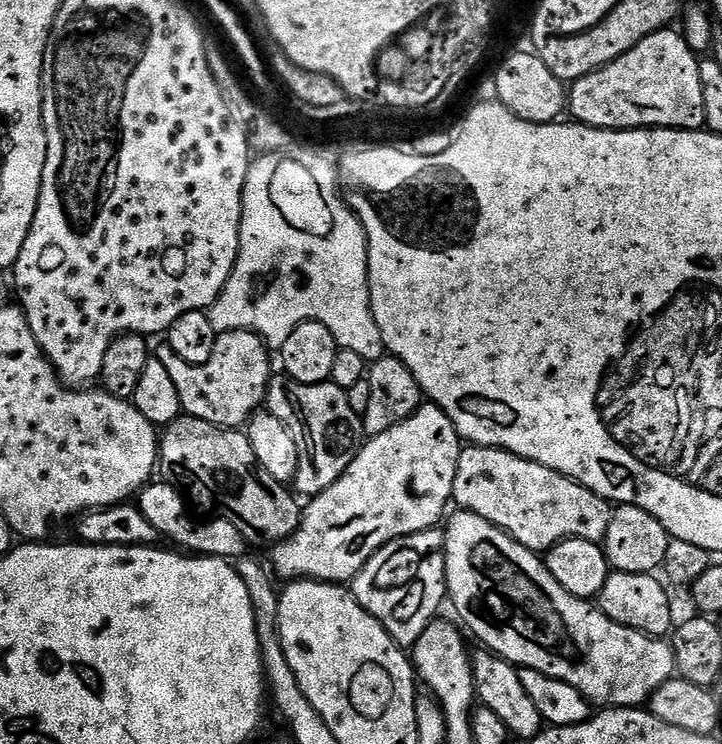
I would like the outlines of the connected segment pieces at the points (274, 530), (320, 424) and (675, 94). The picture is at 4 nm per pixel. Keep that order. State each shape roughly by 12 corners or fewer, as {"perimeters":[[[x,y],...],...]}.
{"perimeters":[[[181,414],[158,472],[249,545],[300,525],[247,435]],[[287,374],[266,408],[298,442],[294,488],[334,486],[360,453],[347,391]],[[650,34],[575,81],[590,128],[705,127],[700,60]]]}

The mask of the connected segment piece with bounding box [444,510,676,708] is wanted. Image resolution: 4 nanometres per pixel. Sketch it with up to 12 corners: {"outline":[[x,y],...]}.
{"outline":[[473,512],[444,528],[447,599],[489,652],[604,708],[676,676]]}

